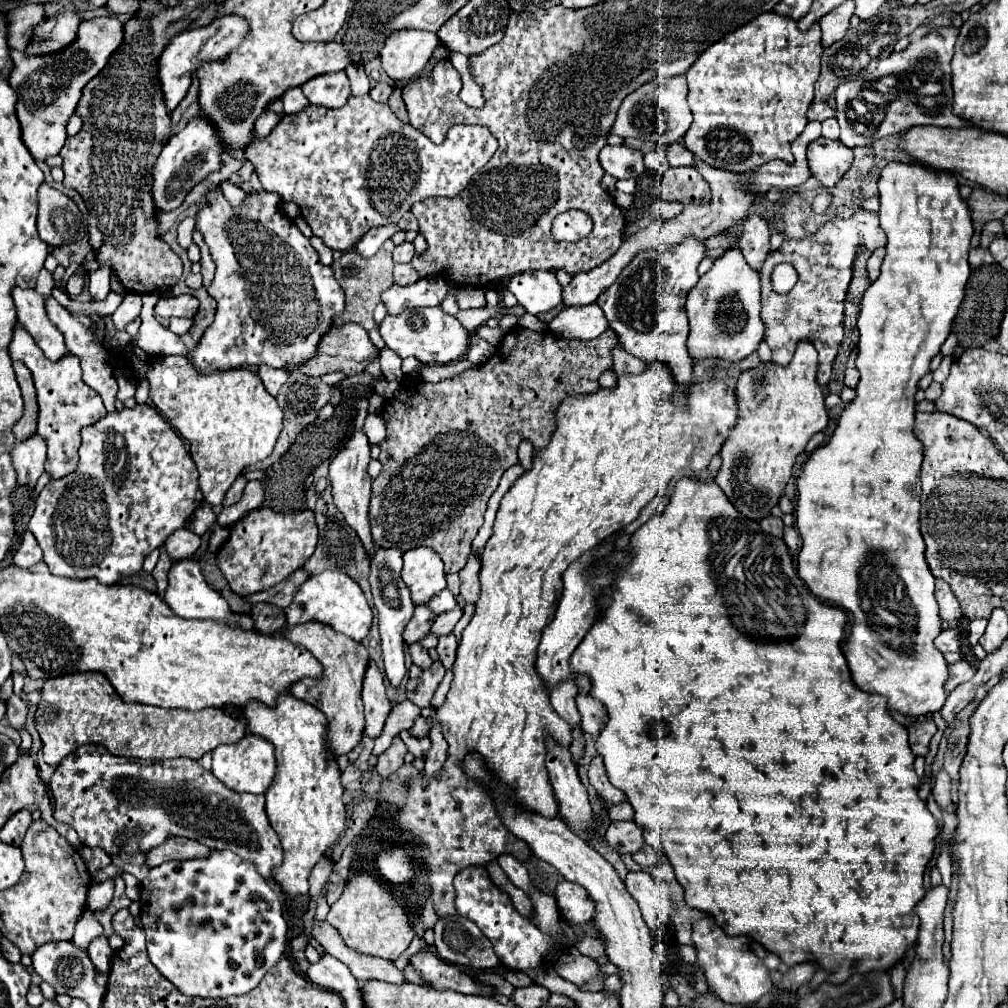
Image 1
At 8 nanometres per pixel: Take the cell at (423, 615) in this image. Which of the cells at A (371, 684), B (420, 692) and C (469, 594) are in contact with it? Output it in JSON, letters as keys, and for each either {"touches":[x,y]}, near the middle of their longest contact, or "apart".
{"A":"apart","B":"apart","C":"apart"}

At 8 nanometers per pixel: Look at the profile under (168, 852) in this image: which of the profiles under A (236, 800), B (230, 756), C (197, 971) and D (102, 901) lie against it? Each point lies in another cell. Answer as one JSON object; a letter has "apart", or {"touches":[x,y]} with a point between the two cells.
{"A":{"touches":[180,837]},"B":"apart","C":{"touches":[181,860]},"D":"apart"}

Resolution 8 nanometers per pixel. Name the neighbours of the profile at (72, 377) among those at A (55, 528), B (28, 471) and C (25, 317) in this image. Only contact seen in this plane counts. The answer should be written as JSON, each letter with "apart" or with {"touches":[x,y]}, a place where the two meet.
{"A":{"touches":[78,448]},"B":{"touches":[46,449]},"C":{"touches":[39,346]}}

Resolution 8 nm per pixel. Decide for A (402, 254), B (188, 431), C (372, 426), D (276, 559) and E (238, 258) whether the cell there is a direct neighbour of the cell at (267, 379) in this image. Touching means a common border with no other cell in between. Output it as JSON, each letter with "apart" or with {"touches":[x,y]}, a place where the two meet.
{"A":"apart","B":{"touches":[263,385]},"C":"apart","D":"apart","E":{"touches":[271,366]}}

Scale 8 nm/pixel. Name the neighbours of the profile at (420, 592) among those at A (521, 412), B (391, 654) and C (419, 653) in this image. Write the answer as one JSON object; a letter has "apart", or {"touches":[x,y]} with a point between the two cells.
{"A":{"touches":[433,550]},"B":{"touches":[404,582]},"C":"apart"}

